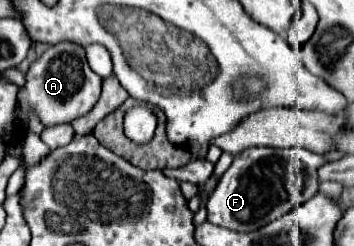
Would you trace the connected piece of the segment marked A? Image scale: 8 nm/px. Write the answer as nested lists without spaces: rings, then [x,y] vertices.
[[[60,42],[50,46],[36,62],[32,62],[26,74],[26,86],[18,92],[18,118],[24,130],[28,128],[28,110],[34,110],[44,126],[56,126],[72,122],[88,114],[100,98],[102,78],[90,70],[86,52],[80,44]]]

